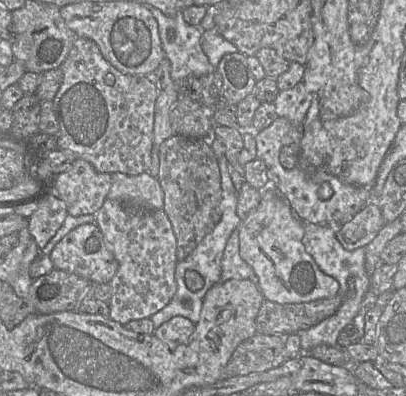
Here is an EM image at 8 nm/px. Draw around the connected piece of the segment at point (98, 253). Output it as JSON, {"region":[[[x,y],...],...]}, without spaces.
{"region":[[[96,223],[80,225],[66,234],[50,254],[54,269],[83,277],[91,283],[109,283],[118,270],[118,262],[108,248]]]}

